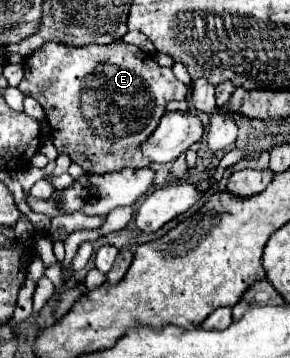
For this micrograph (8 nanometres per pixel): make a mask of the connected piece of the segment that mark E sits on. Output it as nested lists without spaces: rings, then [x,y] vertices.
[[[122,40],[108,46],[68,46],[62,42],[46,42],[24,62],[24,80],[20,82],[18,90],[24,96],[38,100],[38,104],[46,112],[46,120],[52,128],[52,142],[58,152],[68,154],[72,162],[88,174],[106,174],[124,166],[150,166],[150,160],[146,156],[136,158],[140,146],[156,130],[160,118],[166,112],[166,104],[170,100],[184,100],[188,94],[188,86],[176,80],[172,68],[158,66],[152,56],[142,52],[138,46],[126,44]]]

